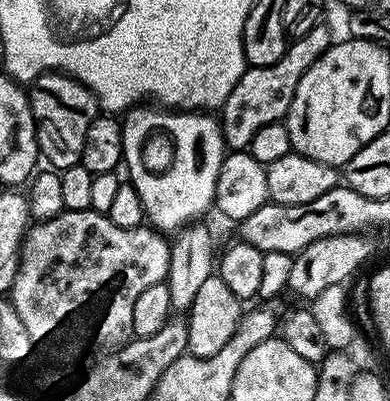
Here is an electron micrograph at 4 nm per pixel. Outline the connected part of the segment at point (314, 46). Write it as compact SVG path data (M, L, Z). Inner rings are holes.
M321 23L314 27L314 31L306 31L306 35L295 38L282 59L278 59L278 63L270 67L245 68L242 79L234 83L234 91L230 91L218 113L220 130L229 150L247 150L248 144L254 139L254 135L258 135L258 131L262 131L262 127L287 118L294 91L298 91L302 75L306 75L309 67L334 43L334 36L326 26L327 24Z

